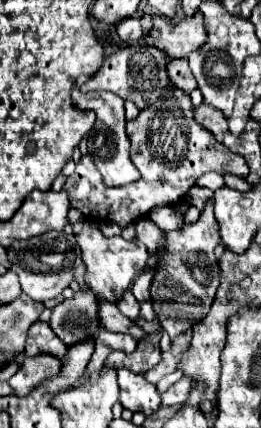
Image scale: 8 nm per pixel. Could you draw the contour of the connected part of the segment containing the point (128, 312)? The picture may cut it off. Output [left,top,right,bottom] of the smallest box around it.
[118,289,140,319]

